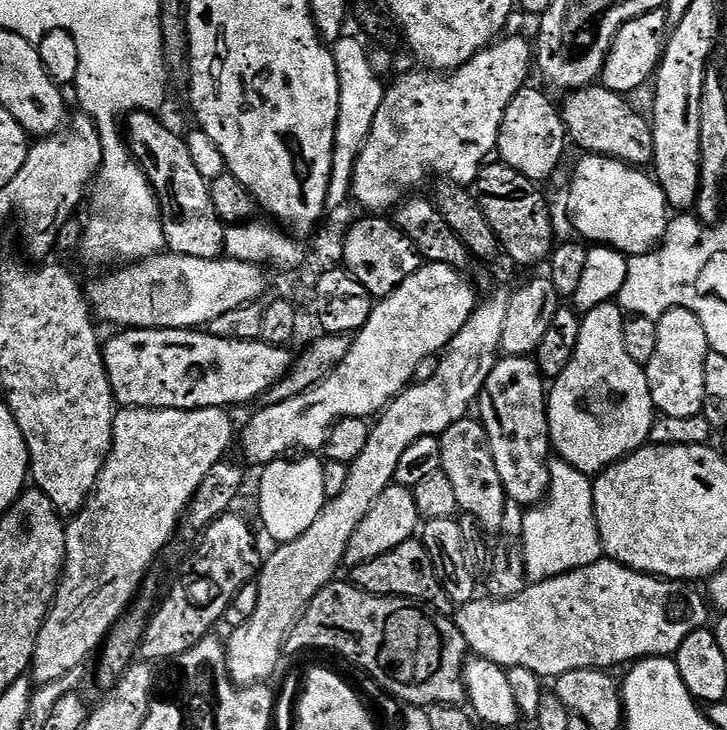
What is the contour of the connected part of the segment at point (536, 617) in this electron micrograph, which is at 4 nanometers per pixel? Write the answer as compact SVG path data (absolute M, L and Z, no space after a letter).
M601 558L585 568L529 583L522 594L509 600L471 600L469 604L459 605L454 619L473 653L505 670L525 668L541 678L555 678L570 670L587 668L612 670L615 664L628 666L637 660L645 660L647 656L675 657L678 646L686 642L688 635L709 623L710 608L703 599L690 601L685 612L672 617L672 588L669 581L658 576L647 576L645 572L635 572L617 560Z

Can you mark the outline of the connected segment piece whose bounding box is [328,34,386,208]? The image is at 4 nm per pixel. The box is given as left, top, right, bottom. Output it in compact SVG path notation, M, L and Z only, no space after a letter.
M345 34L333 43L331 49L339 72L339 116L328 204L329 207L336 208L345 200L347 202L351 195L353 167L362 146L368 140L370 127L373 126L378 107L382 104L386 86L371 64L369 49L356 37Z

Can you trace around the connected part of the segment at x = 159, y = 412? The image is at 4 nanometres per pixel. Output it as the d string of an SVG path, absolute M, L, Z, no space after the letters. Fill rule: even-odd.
M121 407L119 411L117 411L116 417L114 418L114 422L112 423L112 449L110 450L110 454L106 458L106 462L102 468L102 474L98 478L98 482L96 483L95 489L91 496L88 497L88 503L84 505L84 509L81 512L77 512L75 516L71 517L67 521L66 527L64 529L64 533L66 534L66 558L64 559L64 572L60 576L60 584L56 587L56 596L52 600L52 608L48 612L48 617L46 618L46 622L42 626L42 630L38 634L38 642L34 646L34 654L32 655L32 666L30 669L30 676L33 681L37 685L49 684L50 682L57 682L58 679L62 678L64 674L69 674L70 670L74 670L75 668L81 667L85 662L84 659L87 658L88 655L91 654L92 651L95 653L97 649L103 645L104 641L107 640L109 632L111 632L113 626L115 626L117 620L121 619L129 611L130 605L128 603L131 602L132 599L136 596L136 591L140 588L140 583L144 580L144 575L148 572L148 567L151 566L152 563L156 560L156 555L159 554L160 551L163 550L164 547L168 544L168 539L171 538L172 535L177 535L178 525L181 523L184 511L188 509L188 503L190 502L190 498L194 498L194 490L198 490L198 486L202 486L202 478L206 478L206 473L210 470L210 466L214 466L218 463L218 461L225 459L229 455L228 447L231 444L234 444L234 436L232 440L232 420L228 417L229 413L225 411L223 408L195 408L194 410L190 410L187 412L186 410L178 410L177 408L125 408Z

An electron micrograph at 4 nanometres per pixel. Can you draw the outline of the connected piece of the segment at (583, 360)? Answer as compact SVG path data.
M616 302L603 304L583 313L578 330L578 350L574 350L570 366L562 370L559 378L551 381L550 391L547 393L548 438L555 455L561 460L570 462L574 470L590 478L605 472L622 457L637 452L639 448L649 443L648 435L652 429L654 409L648 374L645 365L634 362L634 358L626 354L625 319L624 309Z

